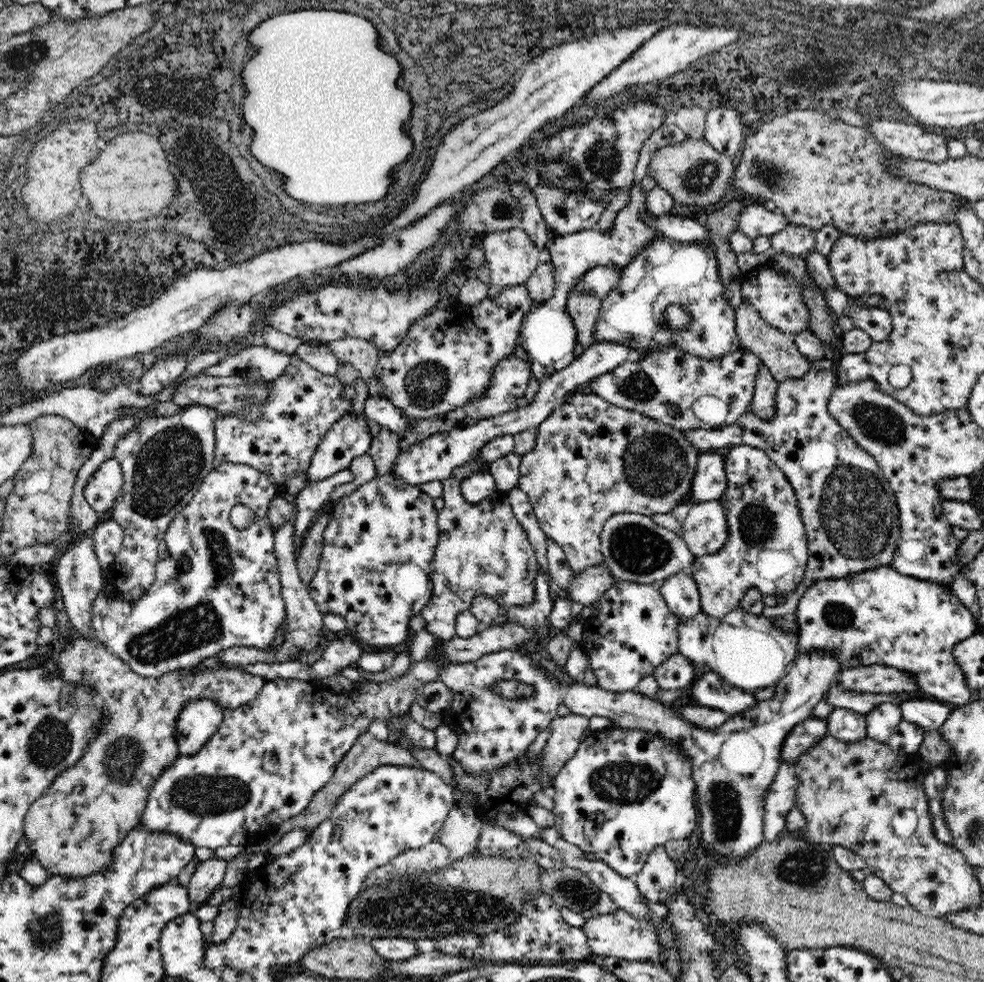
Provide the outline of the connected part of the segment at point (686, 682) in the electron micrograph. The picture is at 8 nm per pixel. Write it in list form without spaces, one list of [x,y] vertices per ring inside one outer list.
[[[682,654],[670,656],[652,672],[652,676],[658,680],[662,690],[686,690],[698,680],[694,664]]]

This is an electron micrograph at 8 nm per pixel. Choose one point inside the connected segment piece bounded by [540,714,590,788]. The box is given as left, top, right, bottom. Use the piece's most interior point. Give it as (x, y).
(567, 734)

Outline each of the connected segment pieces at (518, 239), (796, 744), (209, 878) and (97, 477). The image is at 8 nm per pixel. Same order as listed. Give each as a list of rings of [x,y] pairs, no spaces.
[[[516,228],[510,232],[486,234],[482,246],[484,246],[482,250],[486,254],[486,264],[488,264],[490,278],[492,278],[492,284],[488,288],[488,300],[498,298],[506,288],[526,284],[530,280],[530,276],[536,272],[536,268],[540,266],[540,260],[538,260],[540,248],[534,244],[534,240],[522,228]]]
[[[806,718],[802,724],[794,726],[794,730],[790,730],[790,734],[786,736],[786,742],[782,748],[782,766],[796,764],[802,752],[808,752],[810,748],[814,748],[814,744],[818,744],[826,734],[828,734],[826,720]]]
[[[212,856],[204,862],[198,862],[196,866],[198,868],[188,884],[188,898],[192,902],[192,908],[206,904],[210,900],[210,896],[218,890],[218,886],[222,884],[222,880],[226,876],[228,862]]]
[[[116,458],[102,462],[102,466],[92,474],[84,488],[84,496],[92,508],[92,512],[106,520],[110,510],[114,508],[114,502],[122,494],[124,478],[122,478],[122,466]]]

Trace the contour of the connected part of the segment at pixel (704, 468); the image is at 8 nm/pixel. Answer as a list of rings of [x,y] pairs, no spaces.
[[[702,452],[690,484],[690,500],[682,500],[680,506],[696,506],[702,502],[716,502],[724,494],[728,484],[724,472],[724,456],[714,452]]]

